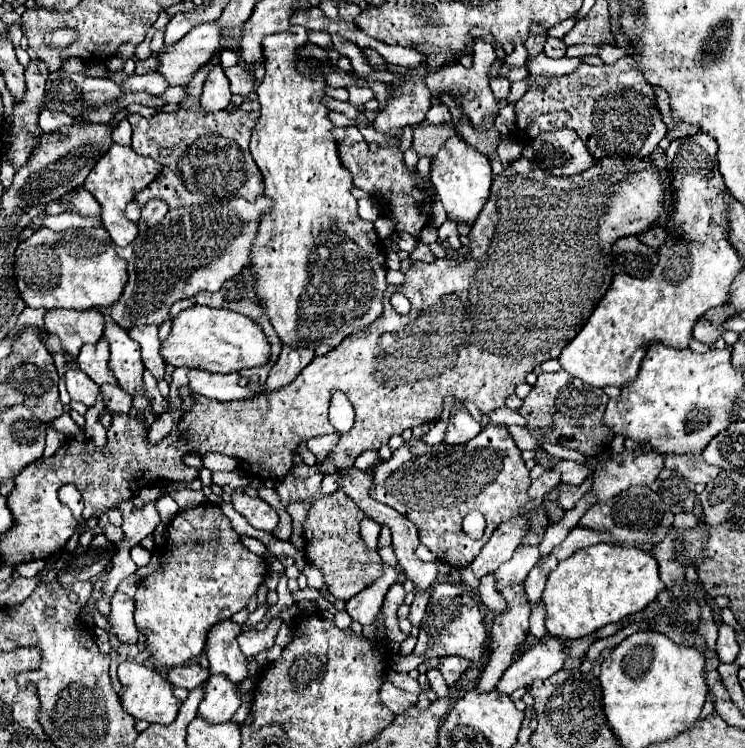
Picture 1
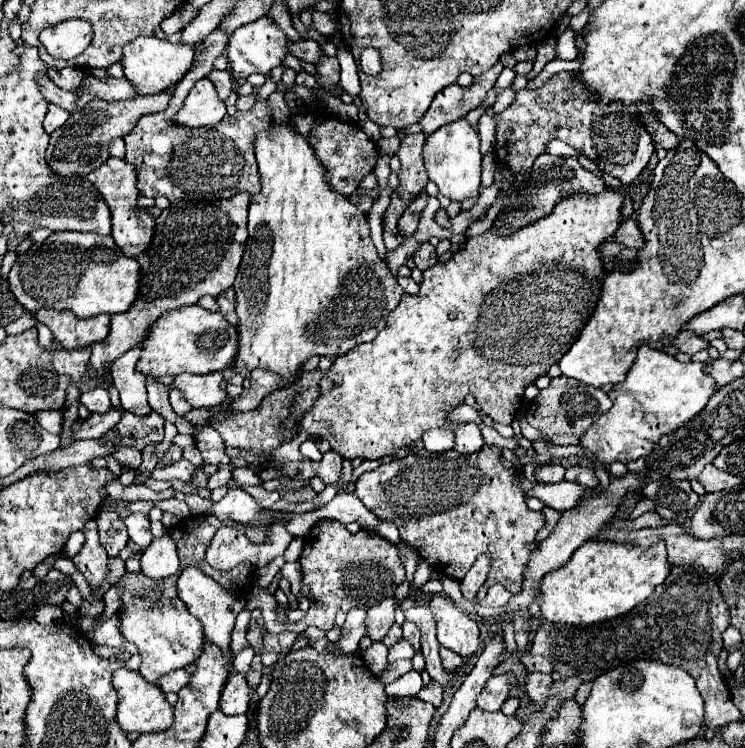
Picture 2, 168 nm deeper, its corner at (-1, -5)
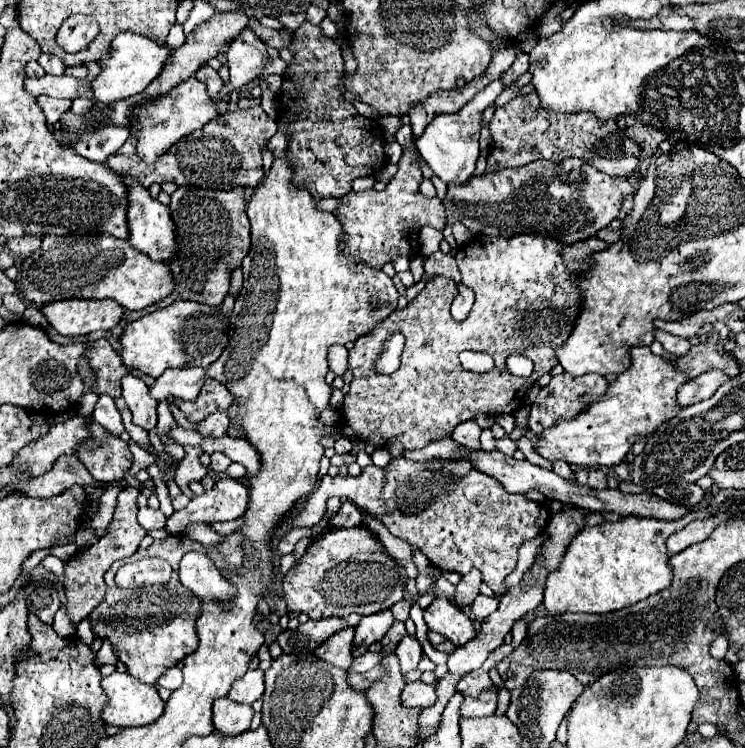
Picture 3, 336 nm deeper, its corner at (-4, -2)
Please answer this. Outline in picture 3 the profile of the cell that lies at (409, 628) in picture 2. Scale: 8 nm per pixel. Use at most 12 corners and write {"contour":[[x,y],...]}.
{"contour":[[404,636],[396,646],[402,674],[416,670],[420,642]]}

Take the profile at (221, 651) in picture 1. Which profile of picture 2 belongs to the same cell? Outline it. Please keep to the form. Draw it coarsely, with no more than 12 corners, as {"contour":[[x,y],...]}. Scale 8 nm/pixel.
{"contour":[[199,569],[177,587],[207,641],[233,661],[231,631],[245,597],[233,597]]}

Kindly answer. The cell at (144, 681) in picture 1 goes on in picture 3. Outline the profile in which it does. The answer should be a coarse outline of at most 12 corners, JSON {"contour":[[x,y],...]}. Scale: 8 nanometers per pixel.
{"contour":[[114,672],[102,678],[100,714],[118,728],[156,722],[164,702],[156,688]]}

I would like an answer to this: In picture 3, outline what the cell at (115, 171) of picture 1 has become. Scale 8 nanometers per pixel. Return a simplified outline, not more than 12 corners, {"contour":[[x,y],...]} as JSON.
{"contour":[[136,182],[128,188],[130,238],[156,262],[176,256],[170,208]]}

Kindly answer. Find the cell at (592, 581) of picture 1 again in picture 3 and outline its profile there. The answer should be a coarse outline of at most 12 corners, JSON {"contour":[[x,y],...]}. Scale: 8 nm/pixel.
{"contour":[[692,522],[584,528],[544,588],[550,614],[606,614],[672,582]]}

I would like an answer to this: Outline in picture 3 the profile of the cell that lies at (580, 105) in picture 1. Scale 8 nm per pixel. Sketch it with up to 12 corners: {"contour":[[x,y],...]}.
{"contour":[[516,96],[490,122],[486,172],[576,156],[626,178],[640,148],[590,112]]}

